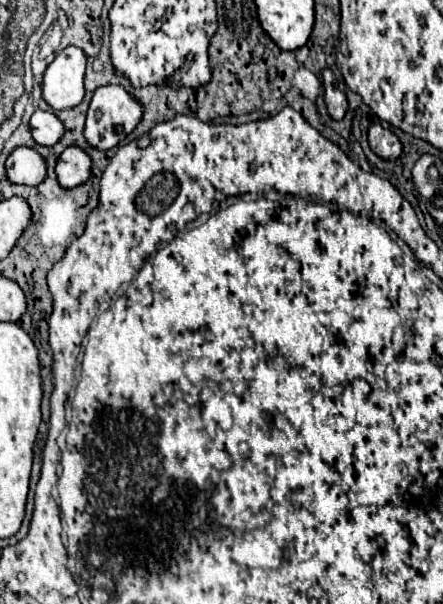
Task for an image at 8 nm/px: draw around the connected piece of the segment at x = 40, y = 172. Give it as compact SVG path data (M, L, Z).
M16 147L6 163L6 179L14 185L36 185L44 181L46 163L44 159L30 147Z

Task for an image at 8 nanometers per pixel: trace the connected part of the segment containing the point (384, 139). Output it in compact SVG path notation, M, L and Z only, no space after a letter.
M380 123L370 125L368 141L370 149L382 159L398 159L402 153L402 143L398 141L398 137L390 129L384 129Z

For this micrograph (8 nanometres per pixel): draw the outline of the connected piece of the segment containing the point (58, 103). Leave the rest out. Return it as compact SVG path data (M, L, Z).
M78 47L62 49L42 75L42 99L54 109L72 109L84 97L86 55Z

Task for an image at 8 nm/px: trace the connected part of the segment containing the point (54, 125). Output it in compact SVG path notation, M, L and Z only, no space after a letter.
M36 109L30 117L30 133L38 145L52 147L64 135L64 125L60 123L60 119L54 113Z

